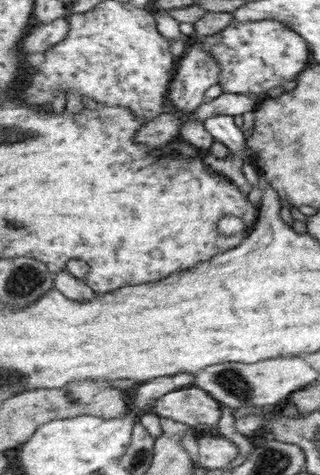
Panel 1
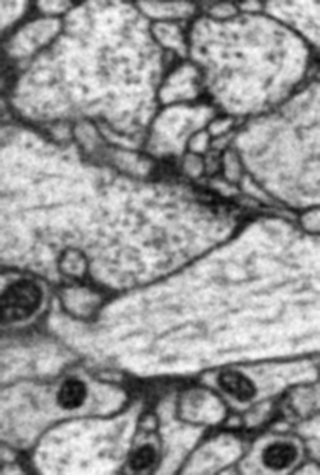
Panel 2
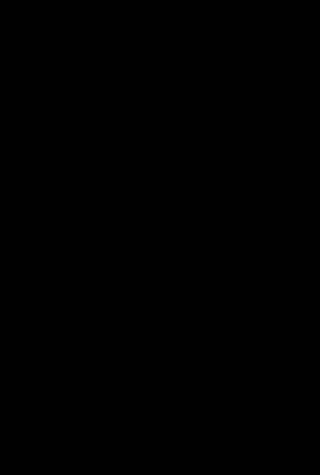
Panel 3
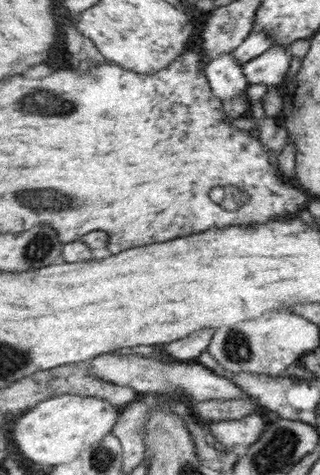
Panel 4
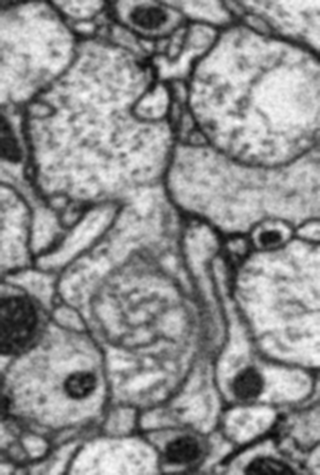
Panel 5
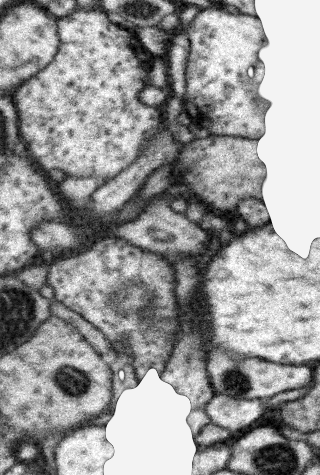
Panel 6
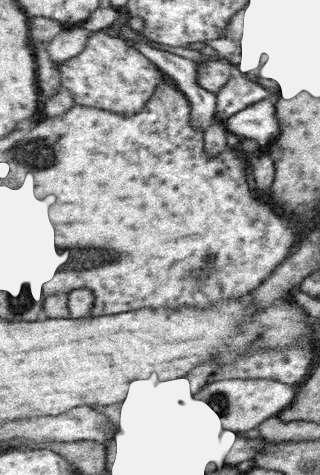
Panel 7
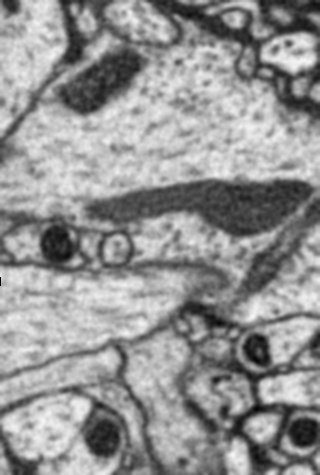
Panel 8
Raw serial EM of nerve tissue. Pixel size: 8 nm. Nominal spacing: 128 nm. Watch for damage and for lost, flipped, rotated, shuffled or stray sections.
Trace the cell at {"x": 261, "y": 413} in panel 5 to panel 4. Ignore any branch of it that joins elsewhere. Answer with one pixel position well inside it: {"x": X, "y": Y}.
{"x": 144, "y": 376}

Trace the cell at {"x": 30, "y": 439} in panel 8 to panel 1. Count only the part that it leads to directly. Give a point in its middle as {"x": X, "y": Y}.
{"x": 62, "y": 452}

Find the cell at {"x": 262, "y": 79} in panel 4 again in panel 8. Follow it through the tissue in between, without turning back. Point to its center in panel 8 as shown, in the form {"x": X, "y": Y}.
{"x": 296, "y": 53}

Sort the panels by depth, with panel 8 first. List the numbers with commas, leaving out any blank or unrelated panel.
8, 7, 4, 1, 2, 6, 5

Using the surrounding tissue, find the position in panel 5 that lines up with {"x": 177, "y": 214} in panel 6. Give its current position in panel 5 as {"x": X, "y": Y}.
{"x": 187, "y": 221}

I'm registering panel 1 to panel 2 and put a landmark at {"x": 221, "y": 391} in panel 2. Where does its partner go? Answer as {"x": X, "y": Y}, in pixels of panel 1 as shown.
{"x": 217, "y": 393}

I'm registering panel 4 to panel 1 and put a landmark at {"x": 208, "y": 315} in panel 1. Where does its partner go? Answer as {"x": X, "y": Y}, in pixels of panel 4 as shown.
{"x": 215, "y": 277}

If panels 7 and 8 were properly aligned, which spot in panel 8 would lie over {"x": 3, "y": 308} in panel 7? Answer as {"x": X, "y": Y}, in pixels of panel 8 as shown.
{"x": 36, "y": 257}

